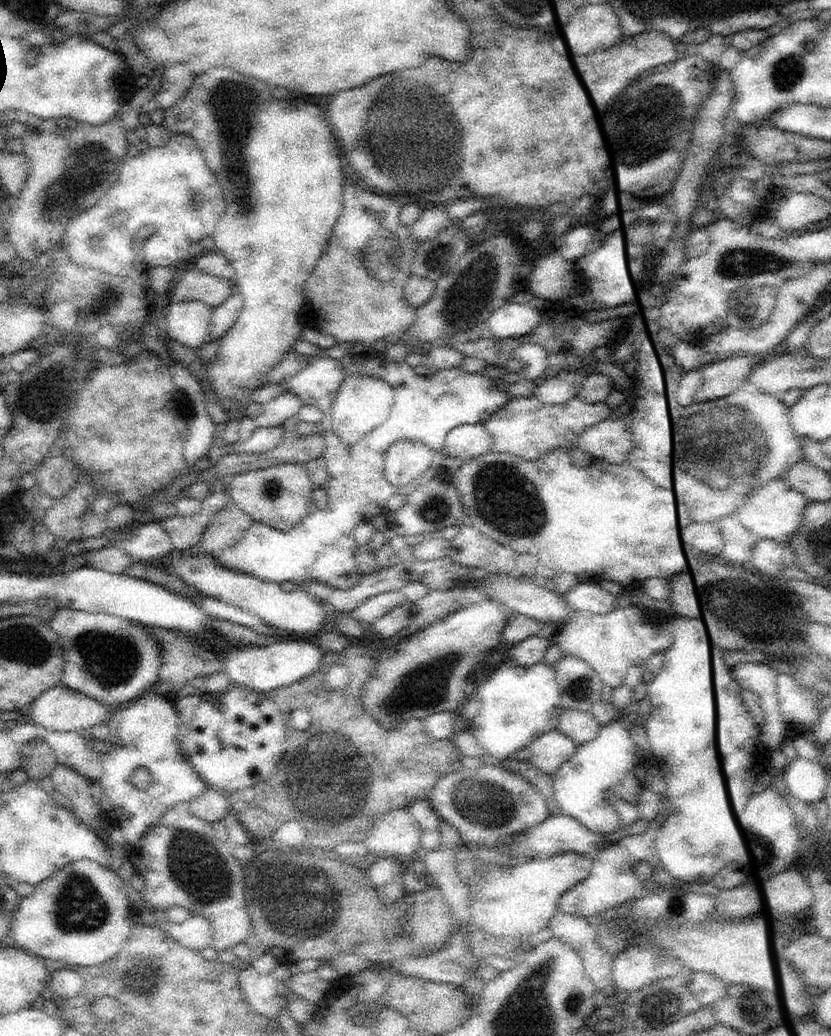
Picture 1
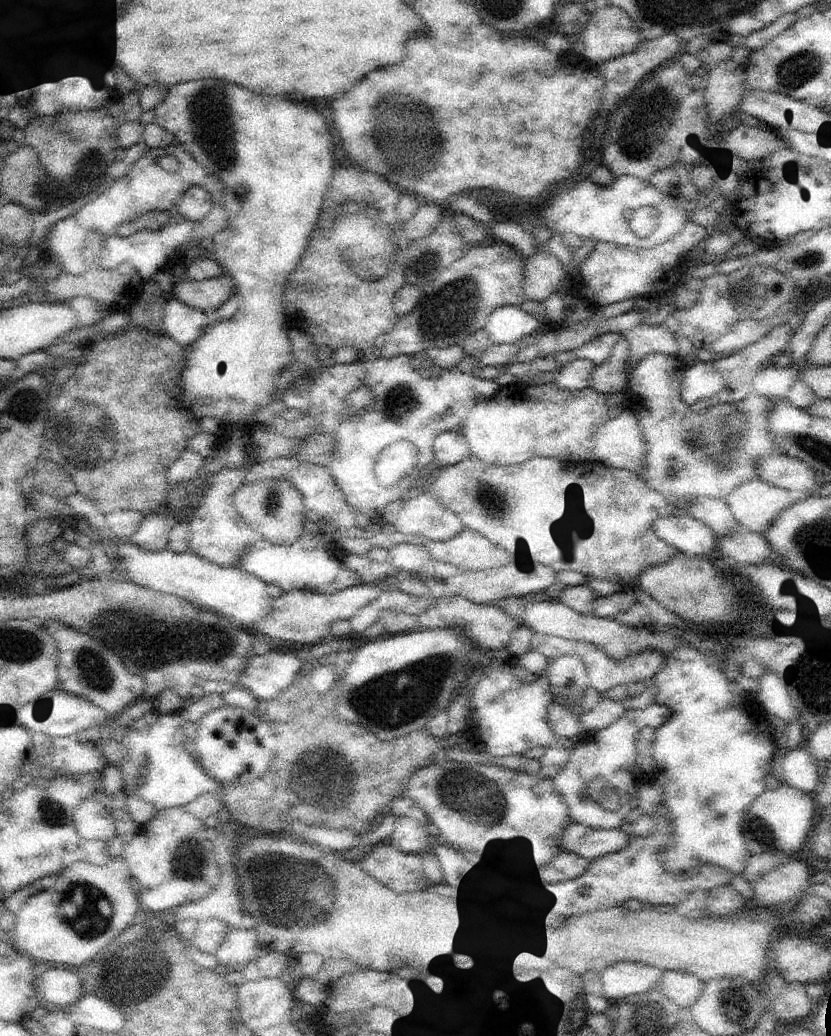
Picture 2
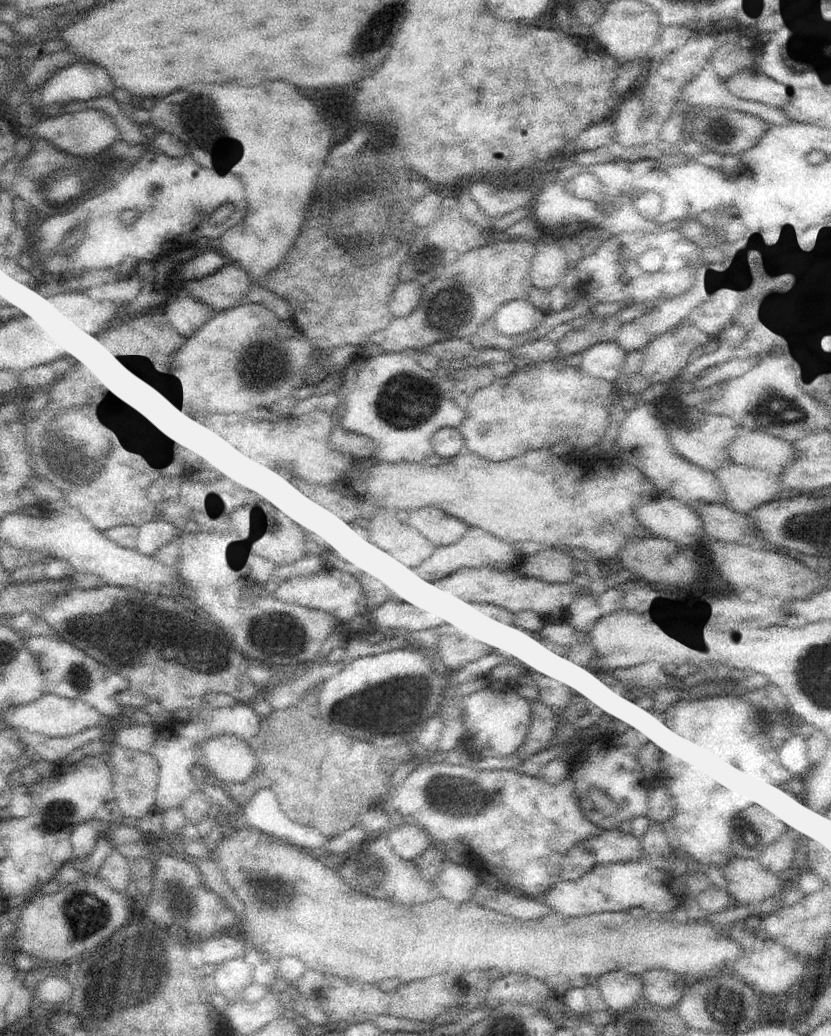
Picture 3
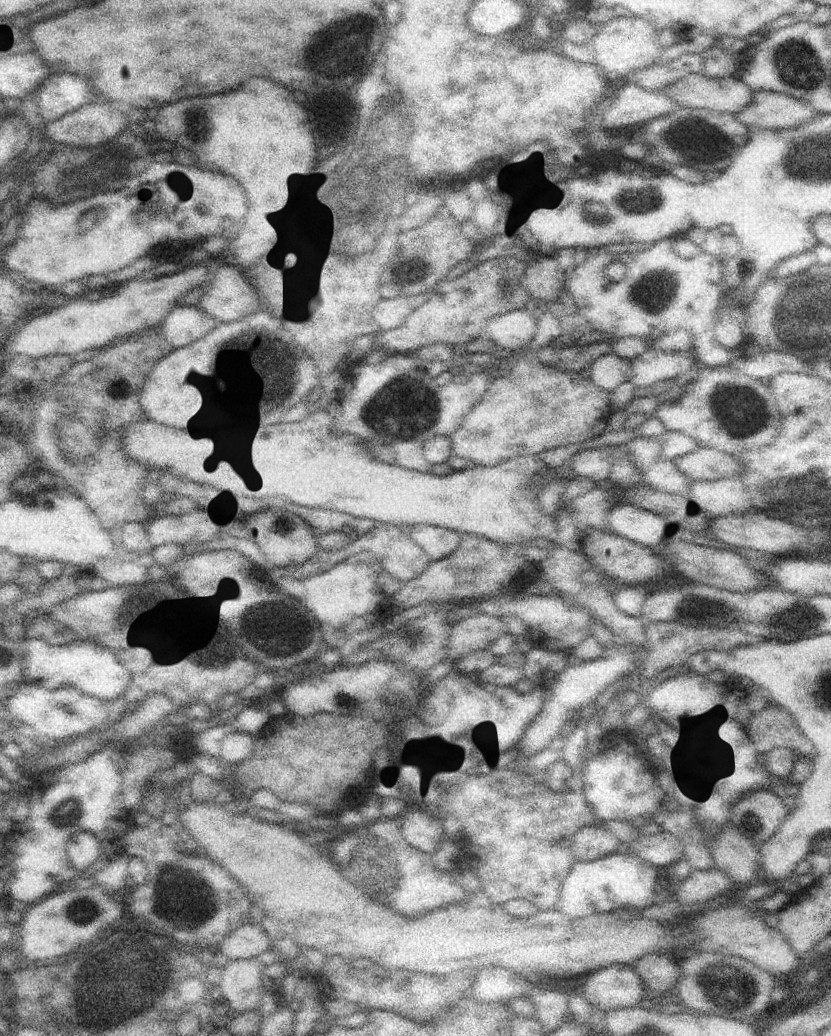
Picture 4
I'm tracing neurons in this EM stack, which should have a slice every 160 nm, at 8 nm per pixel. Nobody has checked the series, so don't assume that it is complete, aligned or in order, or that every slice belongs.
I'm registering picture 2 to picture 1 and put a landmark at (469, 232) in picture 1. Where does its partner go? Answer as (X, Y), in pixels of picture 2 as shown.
(462, 234)

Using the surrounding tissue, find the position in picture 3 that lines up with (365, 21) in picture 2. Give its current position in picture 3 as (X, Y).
(372, 11)

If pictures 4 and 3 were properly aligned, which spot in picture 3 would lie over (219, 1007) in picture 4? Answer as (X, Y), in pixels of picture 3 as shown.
(213, 1016)

